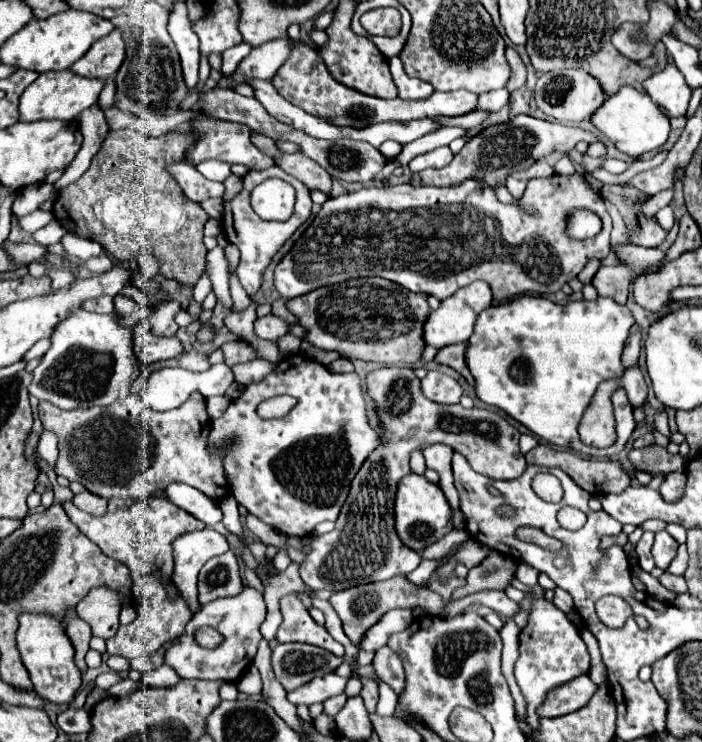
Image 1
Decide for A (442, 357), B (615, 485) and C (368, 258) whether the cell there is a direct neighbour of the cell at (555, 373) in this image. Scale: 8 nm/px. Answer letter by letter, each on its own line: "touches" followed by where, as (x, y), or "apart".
A: touches (467, 365)
B: touches (575, 451)
C: touches (519, 295)

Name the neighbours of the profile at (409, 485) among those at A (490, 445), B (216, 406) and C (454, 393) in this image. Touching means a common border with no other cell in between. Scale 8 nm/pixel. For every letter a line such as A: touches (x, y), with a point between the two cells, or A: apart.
A: touches (394, 518)
B: apart
C: apart

